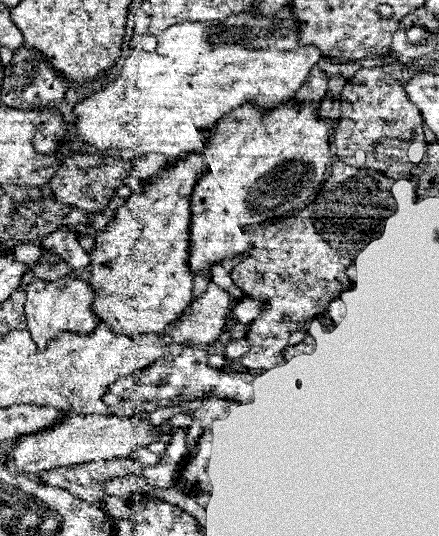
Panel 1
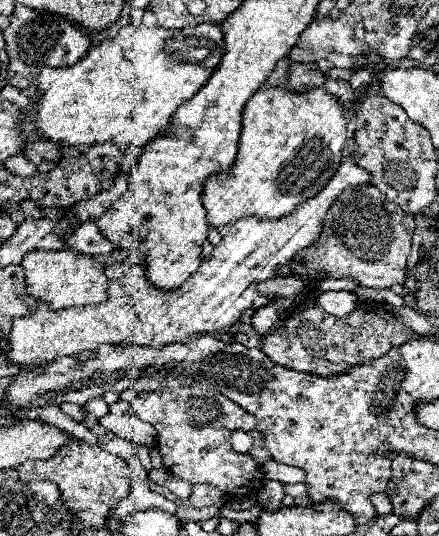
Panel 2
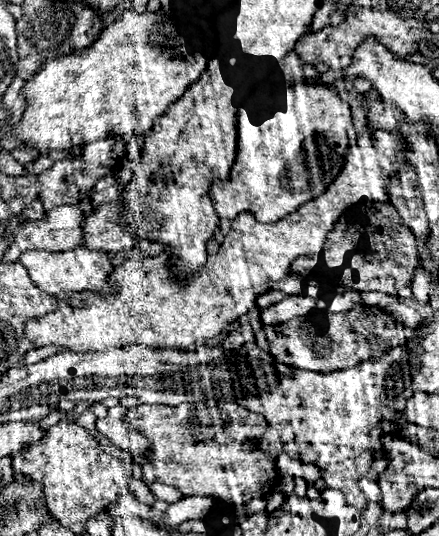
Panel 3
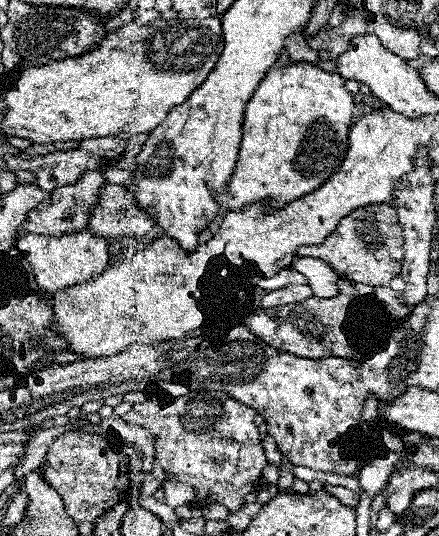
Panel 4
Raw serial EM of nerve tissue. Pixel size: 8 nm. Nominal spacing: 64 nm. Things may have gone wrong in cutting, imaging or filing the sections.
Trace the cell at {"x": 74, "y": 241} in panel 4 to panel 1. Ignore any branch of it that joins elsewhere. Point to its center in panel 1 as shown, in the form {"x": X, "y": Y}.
{"x": 52, "y": 307}

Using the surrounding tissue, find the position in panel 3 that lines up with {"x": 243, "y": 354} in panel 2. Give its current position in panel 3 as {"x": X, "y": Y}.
{"x": 246, "y": 357}

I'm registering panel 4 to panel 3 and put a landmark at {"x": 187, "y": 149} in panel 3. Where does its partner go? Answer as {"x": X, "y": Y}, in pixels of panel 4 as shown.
{"x": 184, "y": 148}

